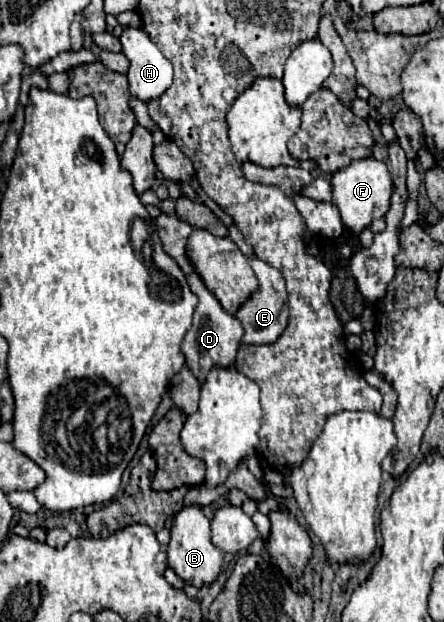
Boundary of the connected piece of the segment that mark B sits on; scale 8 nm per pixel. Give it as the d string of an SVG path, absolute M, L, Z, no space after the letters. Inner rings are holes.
M185 506L173 516L167 560L175 574L181 580L193 584L195 588L201 588L203 584L211 584L213 580L217 580L223 564L223 552L211 542L211 520L203 514L199 506Z

